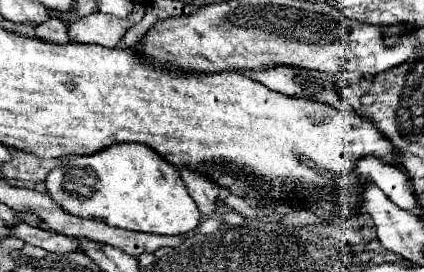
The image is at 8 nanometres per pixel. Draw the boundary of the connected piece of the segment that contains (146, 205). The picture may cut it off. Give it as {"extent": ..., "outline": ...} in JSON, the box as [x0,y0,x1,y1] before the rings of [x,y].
{"extent":[45,143,201,235],"outline":[[[119,143],[93,155],[73,155],[51,171],[45,183],[55,203],[67,209],[67,213],[101,219],[111,227],[157,235],[183,235],[193,231],[201,219],[177,169],[151,147],[139,143]]]}

